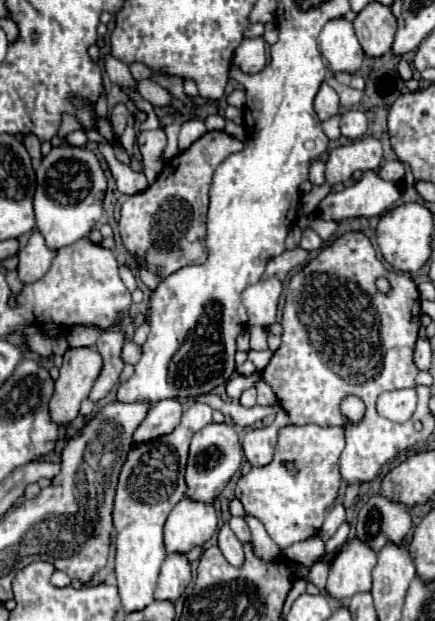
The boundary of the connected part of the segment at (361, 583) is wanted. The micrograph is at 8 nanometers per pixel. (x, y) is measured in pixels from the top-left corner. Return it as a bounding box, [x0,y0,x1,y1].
[326,541,376,601]

